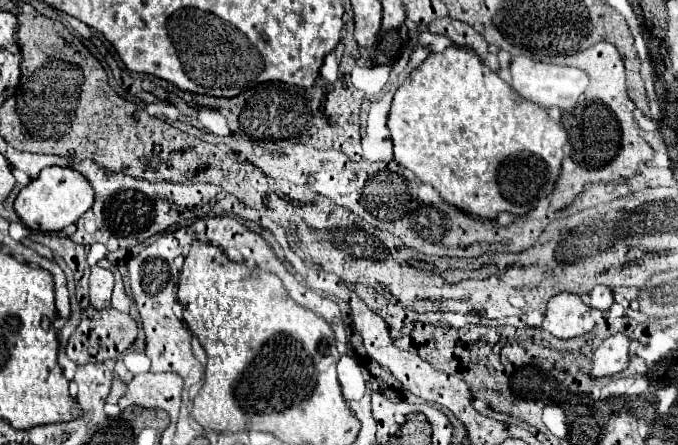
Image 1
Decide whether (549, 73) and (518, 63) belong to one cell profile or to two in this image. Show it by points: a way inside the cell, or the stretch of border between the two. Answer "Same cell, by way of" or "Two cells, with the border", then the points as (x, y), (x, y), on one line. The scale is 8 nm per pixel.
Same cell, by way of (534, 73)

